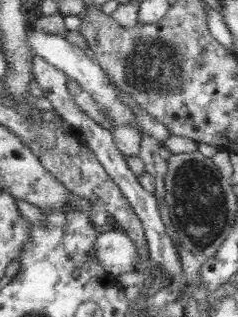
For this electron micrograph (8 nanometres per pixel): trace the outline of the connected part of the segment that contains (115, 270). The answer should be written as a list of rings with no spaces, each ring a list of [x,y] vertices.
[[[113,229],[99,235],[97,248],[97,258],[103,262],[103,268],[114,276],[135,271],[139,267],[139,246],[135,238],[123,231]]]

